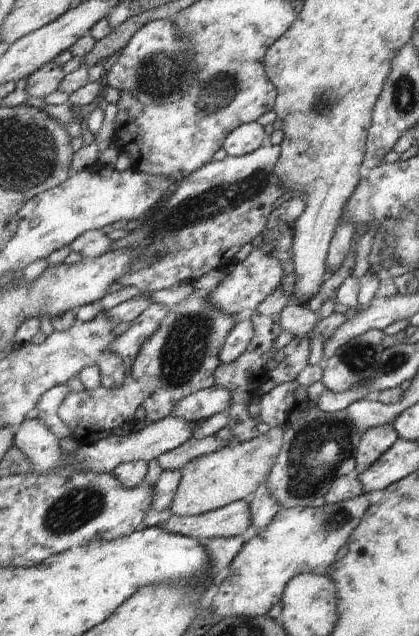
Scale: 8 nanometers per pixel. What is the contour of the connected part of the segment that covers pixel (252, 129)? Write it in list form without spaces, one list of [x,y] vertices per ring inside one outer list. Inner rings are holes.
[[[245,123],[231,132],[224,142],[224,150],[232,157],[240,157],[267,145],[267,132],[257,123]]]

